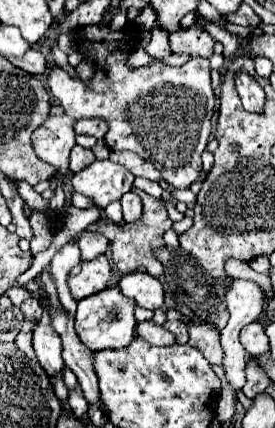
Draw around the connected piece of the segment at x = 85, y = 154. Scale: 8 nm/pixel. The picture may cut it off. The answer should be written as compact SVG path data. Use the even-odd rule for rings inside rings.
M76 145L72 149L72 155L70 155L70 171L78 173L78 171L82 171L84 167L88 167L94 161L96 161L96 157L94 157L94 153L90 149L84 149L84 147Z

